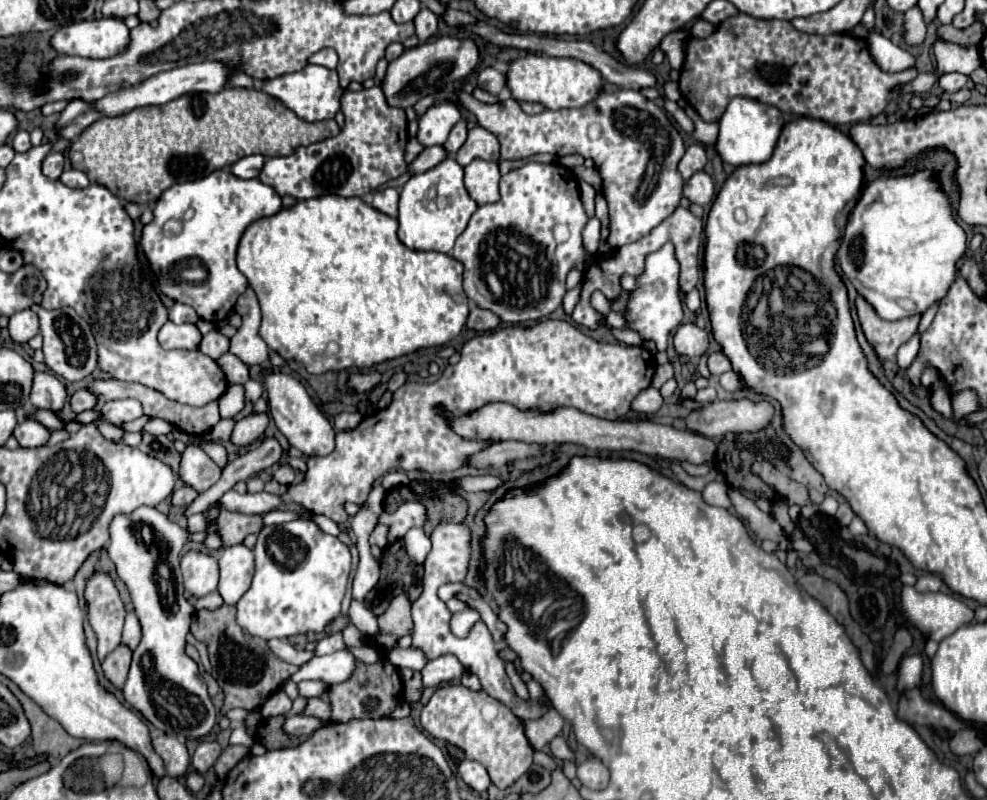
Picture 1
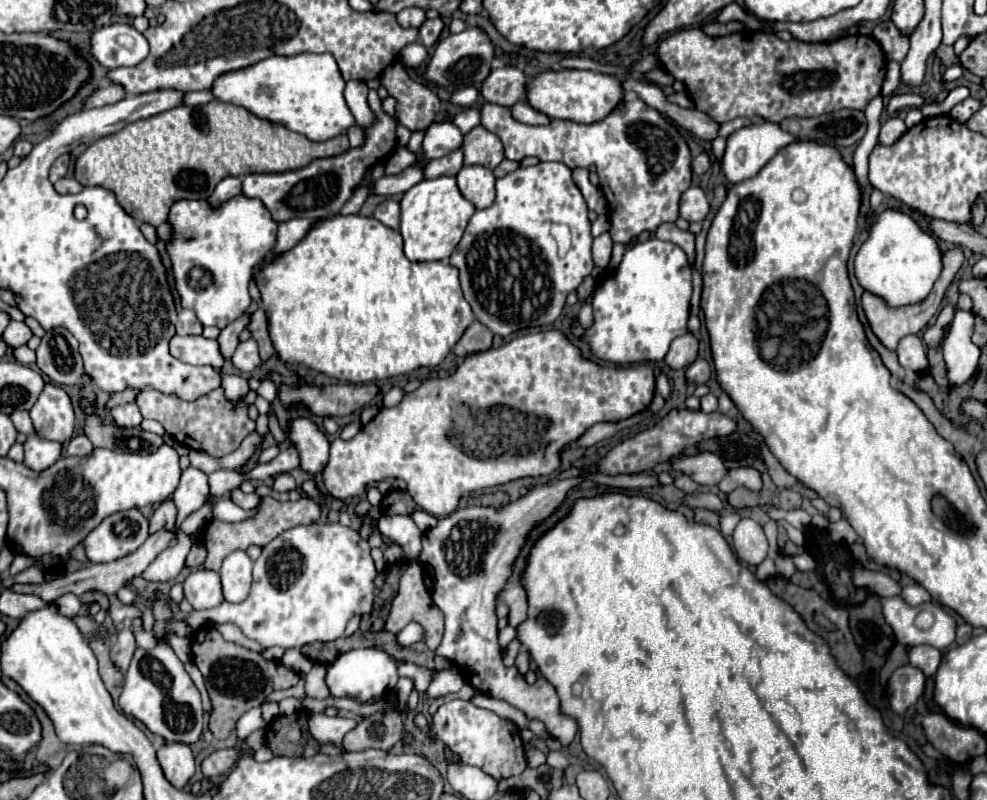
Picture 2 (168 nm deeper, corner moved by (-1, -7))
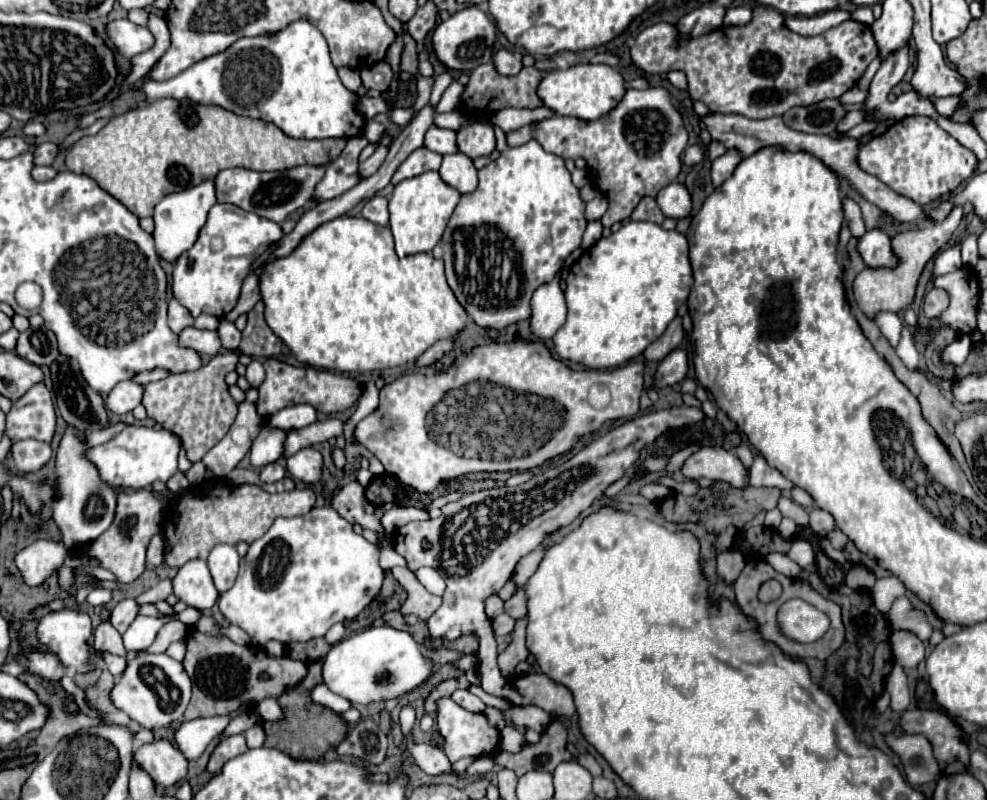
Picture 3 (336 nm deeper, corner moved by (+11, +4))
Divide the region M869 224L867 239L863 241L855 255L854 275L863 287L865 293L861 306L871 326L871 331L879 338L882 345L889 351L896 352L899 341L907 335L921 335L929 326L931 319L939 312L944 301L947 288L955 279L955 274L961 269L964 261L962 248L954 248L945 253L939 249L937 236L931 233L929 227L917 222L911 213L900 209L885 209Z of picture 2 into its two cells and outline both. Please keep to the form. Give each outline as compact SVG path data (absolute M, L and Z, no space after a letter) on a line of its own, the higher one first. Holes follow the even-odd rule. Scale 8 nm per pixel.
M885 209L869 224L867 239L855 255L854 275L865 292L880 297L893 309L921 303L933 290L943 271L943 254L937 236L917 222L911 213Z
M954 248L953 250L946 251L943 254L943 271L941 276L937 279L936 284L933 287L932 292L927 296L924 301L917 303L916 305L908 305L905 308L893 309L886 305L885 301L882 301L880 297L873 296L871 293L863 293L861 299L861 306L863 306L863 311L869 321L869 326L871 326L871 331L875 333L876 337L879 338L882 345L889 349L889 351L896 352L899 341L907 335L921 335L924 329L929 326L931 319L935 317L939 312L939 307L944 301L944 296L946 295L947 288L955 279L955 274L961 269L964 261L964 254L962 248Z

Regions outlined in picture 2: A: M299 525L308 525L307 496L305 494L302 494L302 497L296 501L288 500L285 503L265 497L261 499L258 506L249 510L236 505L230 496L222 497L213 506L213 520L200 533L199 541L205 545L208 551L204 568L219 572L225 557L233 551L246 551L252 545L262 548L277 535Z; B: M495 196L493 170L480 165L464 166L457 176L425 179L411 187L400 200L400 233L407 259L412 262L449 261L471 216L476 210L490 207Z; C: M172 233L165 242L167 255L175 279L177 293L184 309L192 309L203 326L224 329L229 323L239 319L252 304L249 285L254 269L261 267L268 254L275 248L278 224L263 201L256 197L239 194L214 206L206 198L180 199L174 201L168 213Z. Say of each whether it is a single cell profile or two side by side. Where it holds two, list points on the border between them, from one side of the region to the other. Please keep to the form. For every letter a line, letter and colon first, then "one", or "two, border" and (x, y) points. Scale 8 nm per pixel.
A: two, border (259, 505), (257, 513), (250, 519), (240, 521), (213, 519)
B: two, border (456, 176), (458, 190), (476, 209)
C: one

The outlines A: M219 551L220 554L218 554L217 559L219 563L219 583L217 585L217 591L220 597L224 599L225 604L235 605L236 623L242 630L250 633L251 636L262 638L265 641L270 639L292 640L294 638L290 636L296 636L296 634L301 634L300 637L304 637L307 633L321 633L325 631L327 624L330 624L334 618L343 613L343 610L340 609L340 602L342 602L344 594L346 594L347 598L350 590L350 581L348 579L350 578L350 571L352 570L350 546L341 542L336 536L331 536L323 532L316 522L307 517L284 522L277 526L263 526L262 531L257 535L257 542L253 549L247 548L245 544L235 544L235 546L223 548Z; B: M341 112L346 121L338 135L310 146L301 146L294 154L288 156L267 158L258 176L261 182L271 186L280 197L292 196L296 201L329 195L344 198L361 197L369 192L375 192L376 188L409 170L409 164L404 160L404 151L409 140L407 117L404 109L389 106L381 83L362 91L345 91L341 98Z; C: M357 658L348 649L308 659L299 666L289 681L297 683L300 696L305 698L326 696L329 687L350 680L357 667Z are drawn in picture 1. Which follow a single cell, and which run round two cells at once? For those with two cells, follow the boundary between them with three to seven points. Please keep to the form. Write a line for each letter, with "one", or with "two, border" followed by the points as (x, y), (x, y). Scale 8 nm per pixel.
A: two, border (253, 549), (254, 571), (252, 579), (247, 590), (235, 604)
B: one
C: two, border (297, 683), (302, 679), (314, 679), (322, 681), (328, 687)

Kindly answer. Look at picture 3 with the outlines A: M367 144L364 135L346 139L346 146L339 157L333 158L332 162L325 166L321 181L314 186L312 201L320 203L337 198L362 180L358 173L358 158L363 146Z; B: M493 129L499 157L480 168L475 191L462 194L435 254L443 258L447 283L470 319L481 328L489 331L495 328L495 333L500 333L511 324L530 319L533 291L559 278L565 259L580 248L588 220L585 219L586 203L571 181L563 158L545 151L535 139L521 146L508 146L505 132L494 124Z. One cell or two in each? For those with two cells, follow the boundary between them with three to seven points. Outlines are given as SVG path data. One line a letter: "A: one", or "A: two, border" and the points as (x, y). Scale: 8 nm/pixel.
A: one
B: one

